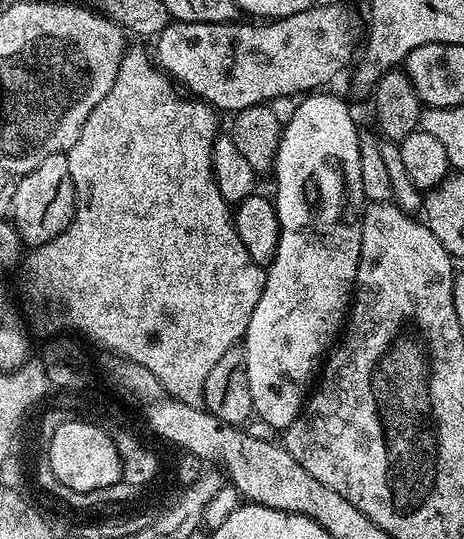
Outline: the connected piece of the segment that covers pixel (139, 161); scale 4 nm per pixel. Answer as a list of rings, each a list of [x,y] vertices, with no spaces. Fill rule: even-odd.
[[[130,47],[120,62],[119,73],[111,90],[104,95],[103,101],[95,106],[95,110],[84,123],[75,146],[66,153],[71,171],[72,184],[76,192],[76,212],[81,216],[73,216],[72,222],[51,242],[38,244],[28,253],[29,284],[49,303],[49,312],[57,324],[66,324],[85,336],[90,336],[97,344],[110,348],[118,357],[131,363],[146,367],[155,374],[170,396],[179,402],[200,405],[205,398],[205,383],[207,374],[211,374],[215,362],[227,354],[227,350],[238,347],[244,337],[247,326],[251,322],[251,314],[263,294],[265,272],[262,265],[256,264],[247,254],[243,242],[239,242],[239,234],[233,225],[233,212],[227,200],[219,193],[218,183],[215,182],[213,170],[213,144],[219,134],[217,129],[216,109],[189,96],[179,96],[174,83],[164,72],[157,69],[148,51]]]

